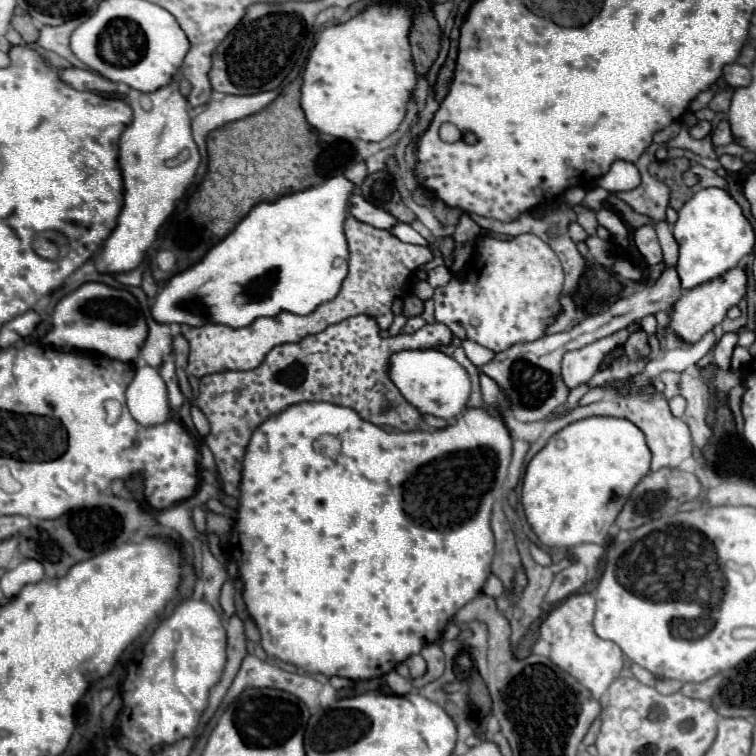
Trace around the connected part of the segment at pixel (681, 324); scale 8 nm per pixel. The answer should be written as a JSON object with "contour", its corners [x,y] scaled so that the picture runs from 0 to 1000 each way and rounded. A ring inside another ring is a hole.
{"contour":[[[974,352],[974,354],[963,357],[963,362],[955,362],[952,368],[944,368],[942,373],[931,373],[931,378],[921,378],[921,384],[907,384],[892,402],[892,415],[886,423],[889,439],[902,452],[910,452],[910,455],[923,452],[934,439],[939,439],[947,429],[952,429],[958,423],[966,405],[971,405],[981,394],[987,394],[987,376],[989,376],[987,357]]]}

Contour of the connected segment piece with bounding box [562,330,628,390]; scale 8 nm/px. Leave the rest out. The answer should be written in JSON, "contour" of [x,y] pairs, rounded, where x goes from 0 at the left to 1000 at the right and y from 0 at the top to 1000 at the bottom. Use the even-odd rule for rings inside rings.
{"contour":[[[817,437],[815,442],[796,447],[794,452],[783,452],[772,458],[770,463],[757,463],[746,468],[743,476],[743,500],[746,508],[757,516],[767,508],[778,508],[780,500],[794,487],[796,476],[817,458],[823,458],[831,450],[831,437]]]}

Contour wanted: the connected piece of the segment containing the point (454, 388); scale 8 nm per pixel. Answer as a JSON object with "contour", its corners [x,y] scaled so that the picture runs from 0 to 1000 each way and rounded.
{"contour":[[[532,463],[516,471],[516,503],[524,508],[529,521],[558,548],[571,548],[577,553],[598,556],[603,553],[619,532],[622,524],[622,500],[614,484],[608,484],[598,471],[577,463]]]}

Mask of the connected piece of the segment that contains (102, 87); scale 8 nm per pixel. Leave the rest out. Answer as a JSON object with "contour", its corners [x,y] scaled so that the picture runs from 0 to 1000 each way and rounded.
{"contour":[[[82,90],[79,106],[101,119],[122,119],[122,122],[151,122],[151,111],[135,103],[127,95],[108,93],[108,90]]]}

